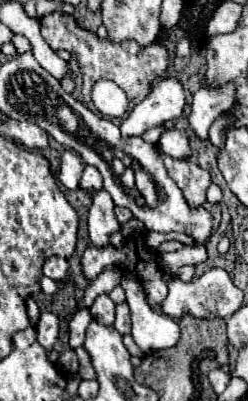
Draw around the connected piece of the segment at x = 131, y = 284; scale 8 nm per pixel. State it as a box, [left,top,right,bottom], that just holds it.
[120,275,180,355]

